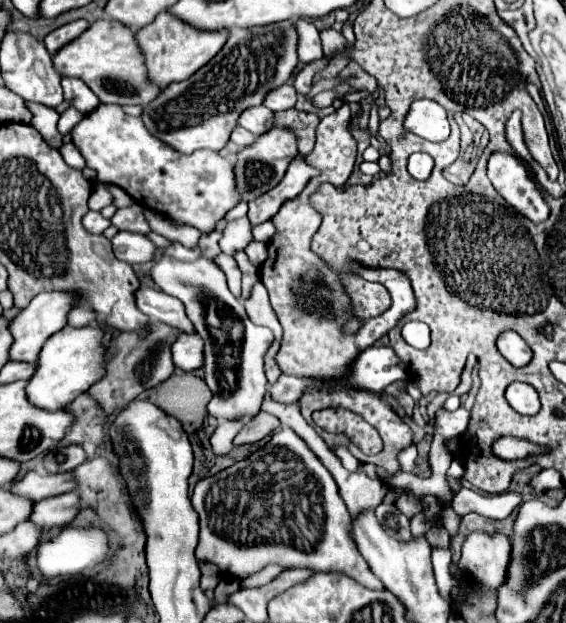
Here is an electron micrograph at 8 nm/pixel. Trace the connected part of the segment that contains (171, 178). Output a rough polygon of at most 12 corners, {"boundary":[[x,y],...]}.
{"boundary":[[120,105],[72,141],[100,183],[216,231],[242,201],[232,157],[182,155]]}

